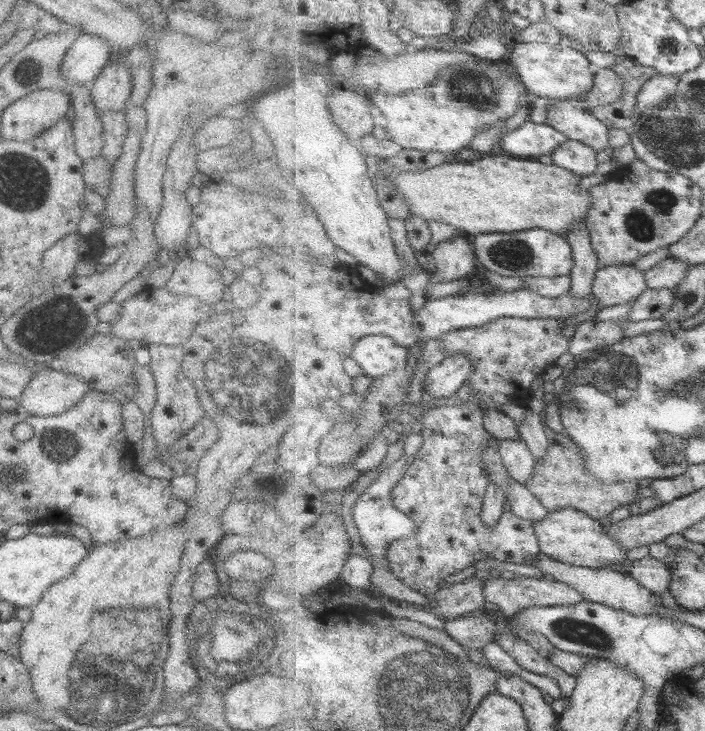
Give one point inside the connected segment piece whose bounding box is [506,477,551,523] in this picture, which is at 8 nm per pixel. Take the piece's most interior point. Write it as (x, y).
(524, 503)

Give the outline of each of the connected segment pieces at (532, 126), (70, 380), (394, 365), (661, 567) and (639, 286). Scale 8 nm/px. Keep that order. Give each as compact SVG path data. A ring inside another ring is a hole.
M530 120L520 128L510 130L504 135L502 148L511 156L528 159L539 156L553 156L564 142L568 142L567 134L560 132L547 122L536 123Z
M44 368L30 379L18 398L20 411L36 416L52 416L70 410L90 391L76 374L66 374L58 368Z
M366 335L354 347L354 359L373 379L396 372L400 367L407 368L410 348L400 346L394 337L386 335Z
M650 556L638 559L632 565L630 574L652 592L671 592L670 584L674 580L674 571L663 560Z
M620 264L598 270L593 294L605 308L610 308L638 301L650 287L647 272L634 264Z

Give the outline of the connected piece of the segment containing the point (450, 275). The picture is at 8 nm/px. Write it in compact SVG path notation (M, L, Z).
M465 233L432 248L431 256L435 259L438 274L430 278L429 284L460 280L470 276L474 268L480 268L473 238Z

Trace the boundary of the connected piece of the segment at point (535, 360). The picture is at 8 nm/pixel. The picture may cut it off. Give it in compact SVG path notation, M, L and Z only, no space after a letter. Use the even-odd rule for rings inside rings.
M499 318L486 326L450 331L439 340L444 344L448 357L466 354L472 360L469 383L473 390L470 393L480 395L482 409L498 409L504 403L512 402L510 396L527 407L525 401L532 394L530 384L540 376L548 378L548 370L564 354L571 352L571 338L564 334L566 319Z

